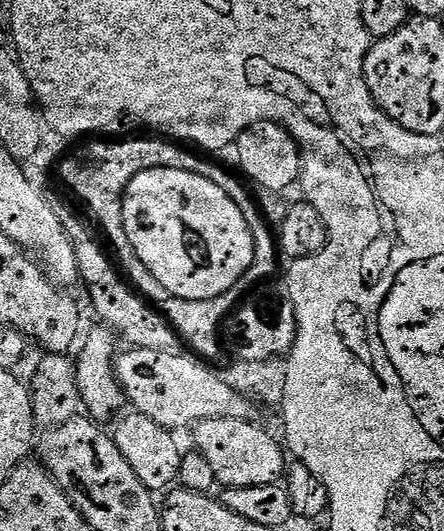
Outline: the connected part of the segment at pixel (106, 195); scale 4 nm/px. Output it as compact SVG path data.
M165 138L150 139L154 140L118 140L115 144L94 145L90 145L90 142L83 143L86 144L83 148L75 147L70 150L75 150L75 152L67 151L61 157L63 160L62 165L58 168L58 176L84 203L95 204L100 211L110 212L113 208L115 211L119 207L122 196L126 193L128 182L144 170L167 168L168 170L184 170L188 174L200 174L200 178L208 178L208 182L218 184L220 190L224 190L226 200L238 209L241 219L250 227L252 259L250 260L249 270L242 275L241 283L243 285L250 284L253 280L262 280L265 276L272 275L274 272L274 256L276 257L276 236L272 228L269 228L262 221L262 216L258 213L253 198L246 193L247 185L233 171L223 167L221 163L219 163L220 165L213 164L210 161L213 159L203 158L201 155L195 154L193 151Z

